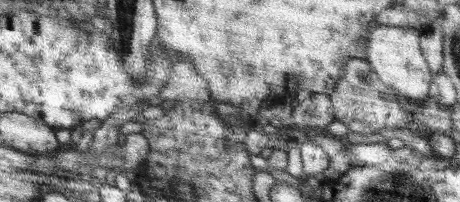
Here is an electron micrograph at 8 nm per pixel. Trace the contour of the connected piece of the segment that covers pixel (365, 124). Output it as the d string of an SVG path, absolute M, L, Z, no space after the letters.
M363 57L347 59L345 73L337 79L329 96L335 109L335 119L344 123L351 132L368 135L378 133L384 127L404 128L408 123L408 113L402 111L393 88L378 77L372 64Z

